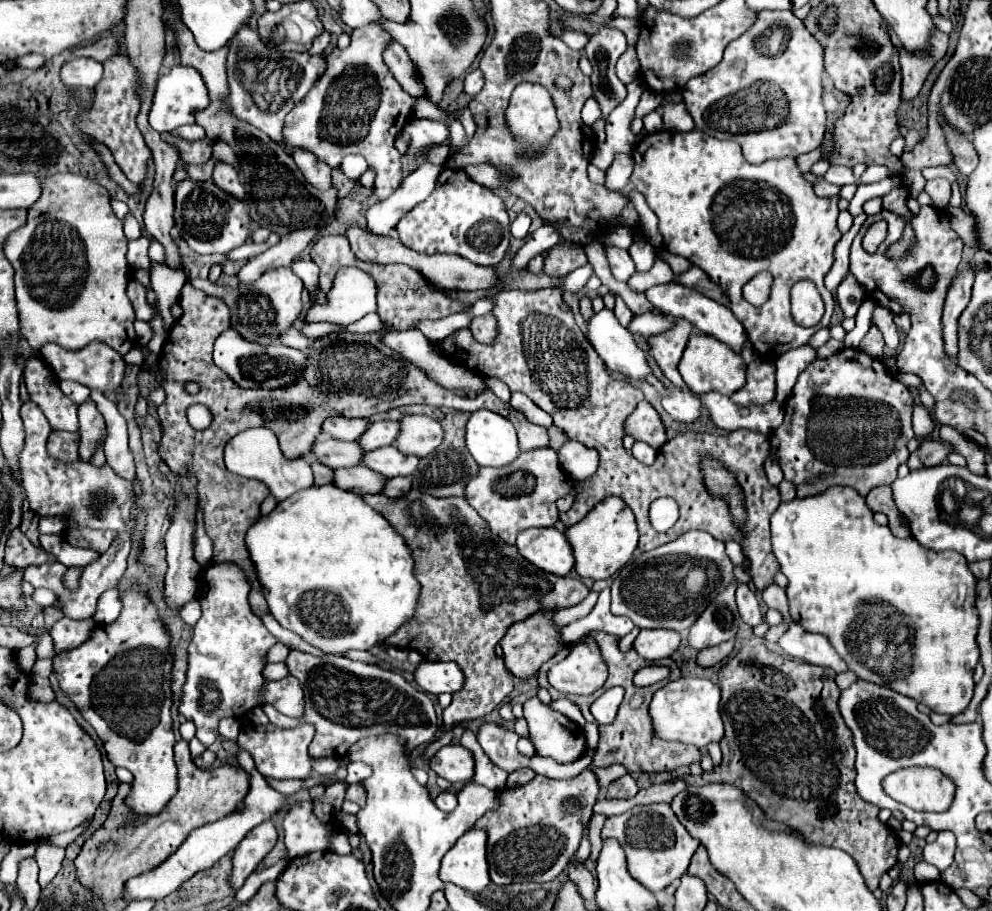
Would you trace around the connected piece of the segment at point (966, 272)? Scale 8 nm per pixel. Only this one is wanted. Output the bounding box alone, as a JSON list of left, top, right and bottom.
[943,267,975,359]

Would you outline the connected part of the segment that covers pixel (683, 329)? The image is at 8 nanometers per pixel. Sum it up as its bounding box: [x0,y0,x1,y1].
[647,317,693,387]

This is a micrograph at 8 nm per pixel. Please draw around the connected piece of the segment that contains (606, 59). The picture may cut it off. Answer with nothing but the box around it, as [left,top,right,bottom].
[585,29,627,131]

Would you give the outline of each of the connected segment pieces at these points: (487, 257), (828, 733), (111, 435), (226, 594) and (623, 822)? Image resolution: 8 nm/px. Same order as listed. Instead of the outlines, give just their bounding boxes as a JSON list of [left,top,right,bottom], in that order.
[[397,167,509,265],[679,623,901,891],[91,389,135,479],[179,563,305,735],[601,803,699,893]]

